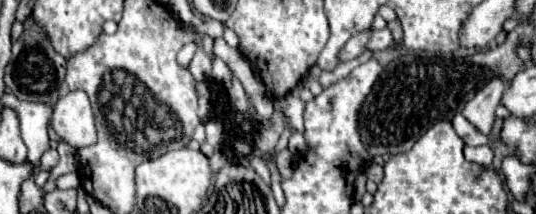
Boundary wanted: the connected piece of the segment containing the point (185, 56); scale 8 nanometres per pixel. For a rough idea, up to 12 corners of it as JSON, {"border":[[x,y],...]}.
{"border":[[194,42],[183,46],[177,56],[179,66],[189,68],[198,47]]}

